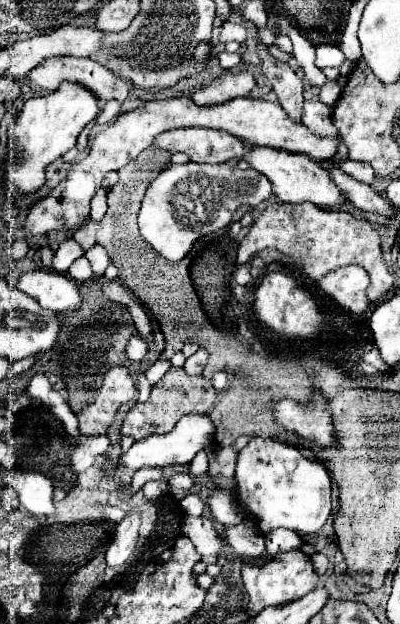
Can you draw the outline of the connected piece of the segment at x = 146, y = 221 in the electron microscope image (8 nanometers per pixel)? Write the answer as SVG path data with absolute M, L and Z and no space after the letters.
M183 164L165 168L147 188L139 210L139 230L143 240L159 252L163 258L177 262L181 260L195 240L201 236L225 228L231 214L239 206L256 207L273 194L271 182L257 170L227 168L227 164L205 166L205 164Z

